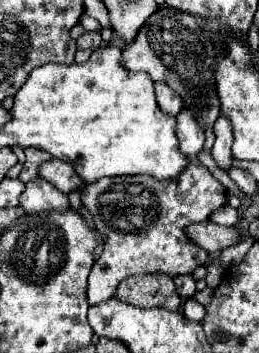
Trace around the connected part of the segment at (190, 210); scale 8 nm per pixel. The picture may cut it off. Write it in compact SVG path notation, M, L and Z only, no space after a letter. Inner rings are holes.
M189 110L177 114L177 138L181 142L181 152L191 158L187 170L177 180L117 176L97 180L83 188L81 202L93 214L95 226L105 242L103 254L89 274L87 300L91 306L113 298L119 282L133 274L163 272L173 278L179 274L193 274L197 266L207 264L209 254L185 236L185 226L207 220L213 210L227 202L227 192L197 160L197 154L203 150L205 130ZM151 214L153 218L149 218Z

